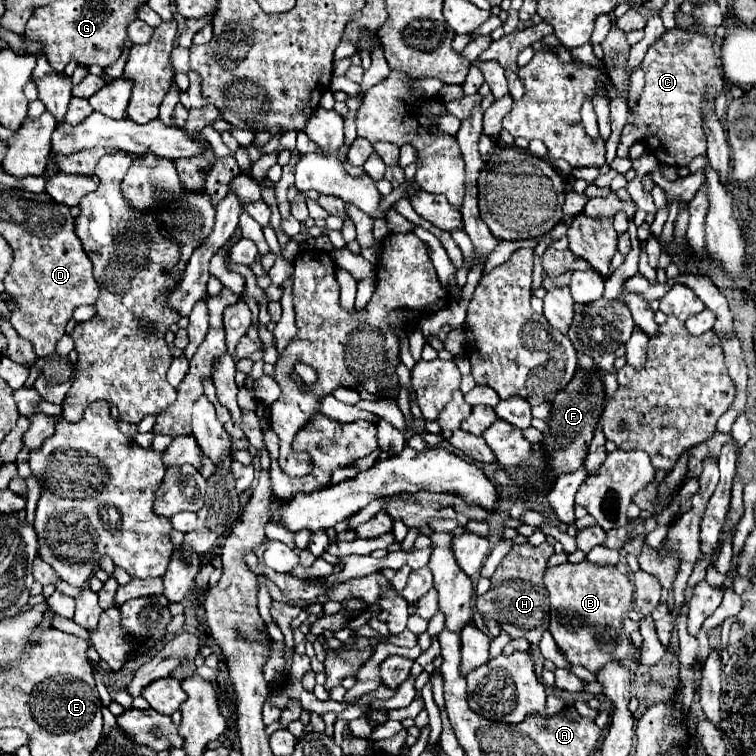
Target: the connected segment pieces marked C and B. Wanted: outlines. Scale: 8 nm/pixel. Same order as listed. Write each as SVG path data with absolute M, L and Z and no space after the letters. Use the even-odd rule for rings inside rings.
M673 27L647 49L641 69L645 71L645 89L635 109L637 117L629 119L621 131L617 157L627 157L631 145L641 141L659 159L659 163L683 167L707 151L701 105L705 101L715 101L725 93L713 41L701 31Z
M585 559L577 565L549 567L543 581L551 599L549 631L571 663L597 673L601 665L623 661L629 655L631 639L623 633L623 619L633 601L633 583L627 575L621 575L617 567L595 565Z

